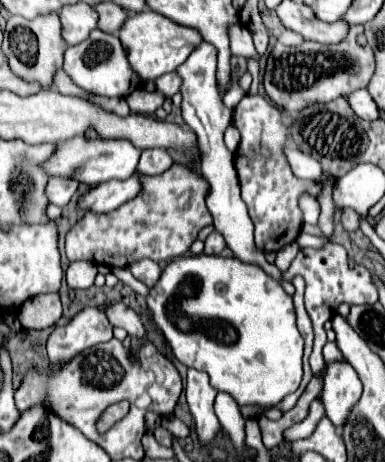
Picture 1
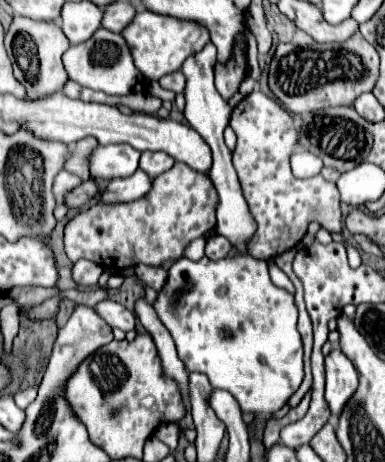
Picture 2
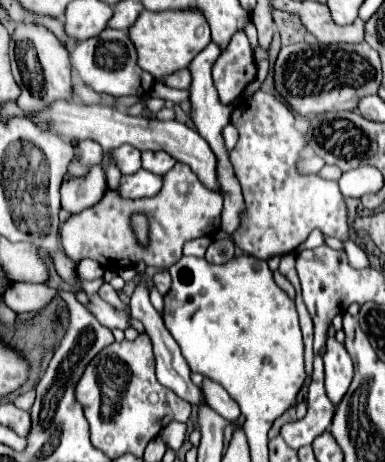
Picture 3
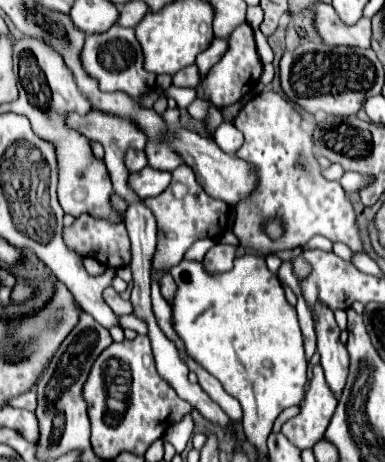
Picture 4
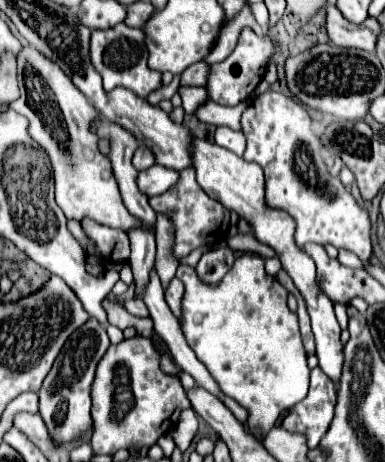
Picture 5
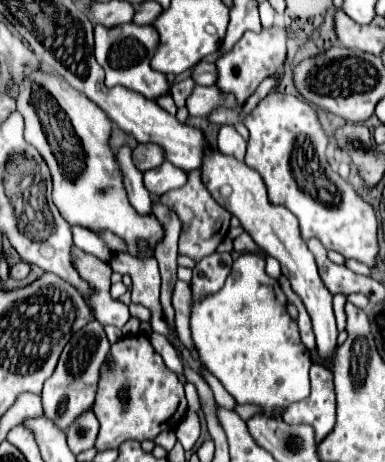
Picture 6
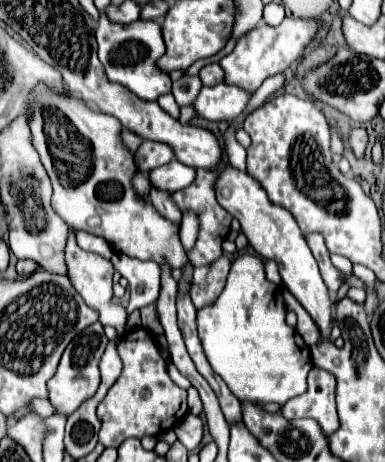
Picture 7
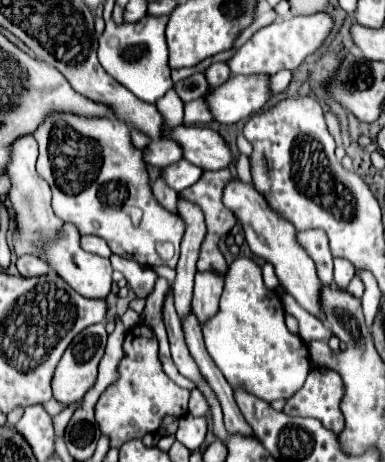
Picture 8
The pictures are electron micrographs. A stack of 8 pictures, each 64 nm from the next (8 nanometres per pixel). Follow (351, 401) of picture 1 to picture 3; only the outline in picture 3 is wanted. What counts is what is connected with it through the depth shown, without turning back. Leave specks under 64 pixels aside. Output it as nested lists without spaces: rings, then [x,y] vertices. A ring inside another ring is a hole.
[[[332,328],[328,332],[324,368],[326,368],[326,396],[330,398],[330,402],[334,406],[338,406],[350,388],[354,370],[352,370],[352,360],[348,356],[346,348],[334,340]]]

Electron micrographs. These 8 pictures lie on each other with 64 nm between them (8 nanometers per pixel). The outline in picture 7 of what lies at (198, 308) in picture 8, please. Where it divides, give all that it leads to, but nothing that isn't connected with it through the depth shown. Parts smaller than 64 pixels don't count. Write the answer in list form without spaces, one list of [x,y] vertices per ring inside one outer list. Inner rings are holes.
[[[224,254],[220,256],[220,260],[214,260],[212,264],[194,268],[190,296],[196,308],[208,306],[220,296],[226,284],[228,270],[230,270],[230,260]]]

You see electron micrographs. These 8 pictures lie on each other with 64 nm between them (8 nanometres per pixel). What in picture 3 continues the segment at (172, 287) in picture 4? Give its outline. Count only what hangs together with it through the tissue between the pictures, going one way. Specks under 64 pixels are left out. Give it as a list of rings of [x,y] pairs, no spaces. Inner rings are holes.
[[[168,270],[156,272],[156,274],[152,276],[152,282],[154,282],[154,286],[156,286],[156,290],[158,290],[160,294],[166,294],[166,292],[170,290],[170,276],[168,276]]]

